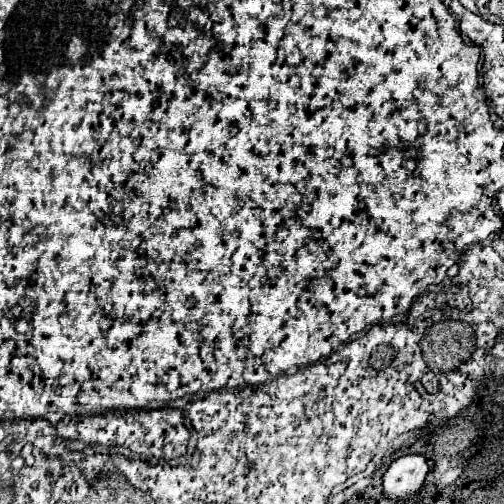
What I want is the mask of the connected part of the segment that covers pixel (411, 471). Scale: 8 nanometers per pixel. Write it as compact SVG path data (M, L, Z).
M420 454L396 458L384 474L384 494L394 502L408 500L422 490L428 470L426 458Z

